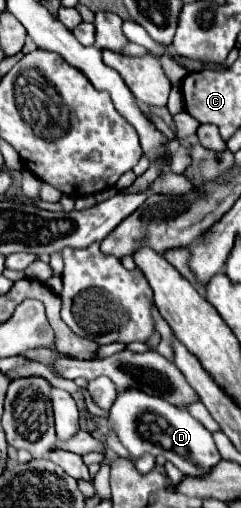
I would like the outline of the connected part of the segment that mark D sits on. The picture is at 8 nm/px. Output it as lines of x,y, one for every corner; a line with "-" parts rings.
126,388
118,392
108,420
110,430
130,452
132,460
138,460
144,454
164,456
186,476
202,476
222,460
212,434
198,420
194,420
188,410
178,408
168,400
160,400
160,396
140,392
138,388

